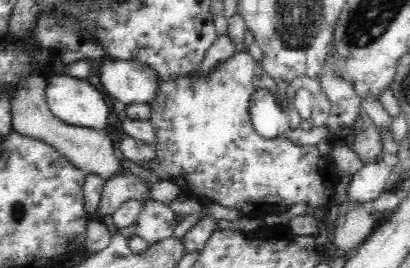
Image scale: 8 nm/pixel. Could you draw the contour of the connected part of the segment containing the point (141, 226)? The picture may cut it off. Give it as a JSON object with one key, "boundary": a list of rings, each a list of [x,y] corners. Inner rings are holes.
{"boundary":[[[153,199],[142,203],[142,210],[128,232],[141,236],[149,244],[172,235],[177,224],[175,212],[168,204]]]}

